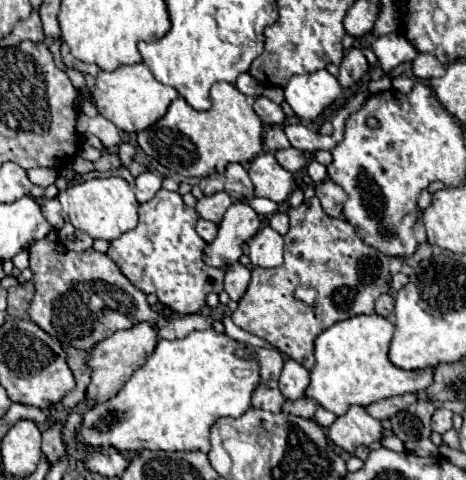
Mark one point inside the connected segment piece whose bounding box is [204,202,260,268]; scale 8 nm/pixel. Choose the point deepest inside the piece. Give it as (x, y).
(240, 223)

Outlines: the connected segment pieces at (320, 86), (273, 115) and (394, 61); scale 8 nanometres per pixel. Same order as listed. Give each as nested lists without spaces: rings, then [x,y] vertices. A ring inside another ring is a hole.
[[[328,70],[292,76],[284,88],[286,102],[292,106],[296,116],[304,120],[318,118],[322,110],[330,106],[340,94],[342,88]]]
[[[260,96],[256,98],[254,102],[254,112],[258,114],[258,118],[264,122],[264,124],[282,124],[286,114],[282,112],[282,108],[278,104],[274,104],[272,100]]]
[[[392,32],[392,34],[376,38],[372,42],[372,52],[376,54],[384,72],[390,72],[392,68],[404,62],[412,62],[416,58],[416,50],[400,32]]]

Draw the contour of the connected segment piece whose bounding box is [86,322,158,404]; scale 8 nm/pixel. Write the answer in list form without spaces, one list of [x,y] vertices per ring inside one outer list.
[[[142,322],[130,330],[120,330],[114,336],[96,344],[88,354],[90,384],[86,388],[86,400],[92,404],[100,404],[100,400],[116,396],[116,392],[120,392],[120,388],[126,384],[128,376],[132,376],[132,372],[144,364],[146,356],[154,350],[156,342],[156,328]]]

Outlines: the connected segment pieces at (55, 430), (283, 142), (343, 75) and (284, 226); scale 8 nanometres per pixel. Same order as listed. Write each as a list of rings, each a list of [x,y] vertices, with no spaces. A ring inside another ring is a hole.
[[[60,424],[50,426],[42,434],[42,452],[44,452],[48,464],[56,464],[58,460],[64,458],[66,448],[64,448],[64,442],[62,442],[62,428],[60,428]]]
[[[270,126],[270,128],[266,130],[264,142],[266,142],[266,148],[272,150],[272,152],[290,146],[290,142],[288,142],[288,138],[286,138],[286,134],[284,134],[284,130],[282,130],[280,126]]]
[[[350,48],[346,50],[342,62],[340,62],[340,74],[338,80],[344,88],[350,88],[352,84],[356,84],[368,70],[368,62],[362,54],[360,48]]]
[[[276,212],[274,216],[270,216],[270,226],[284,236],[288,232],[288,216],[284,212]]]

